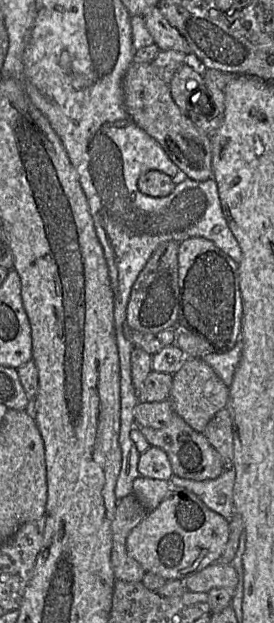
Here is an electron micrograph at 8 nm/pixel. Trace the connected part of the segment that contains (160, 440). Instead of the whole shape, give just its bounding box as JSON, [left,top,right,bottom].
[133,413,224,481]

